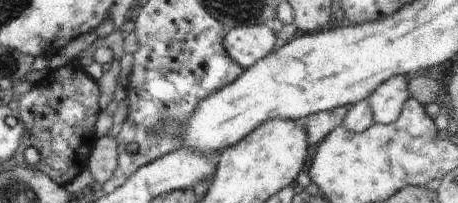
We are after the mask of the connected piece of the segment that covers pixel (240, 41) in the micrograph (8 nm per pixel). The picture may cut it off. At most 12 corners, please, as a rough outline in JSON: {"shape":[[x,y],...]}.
{"shape":[[265,23],[227,29],[222,45],[246,69],[280,43]]}

